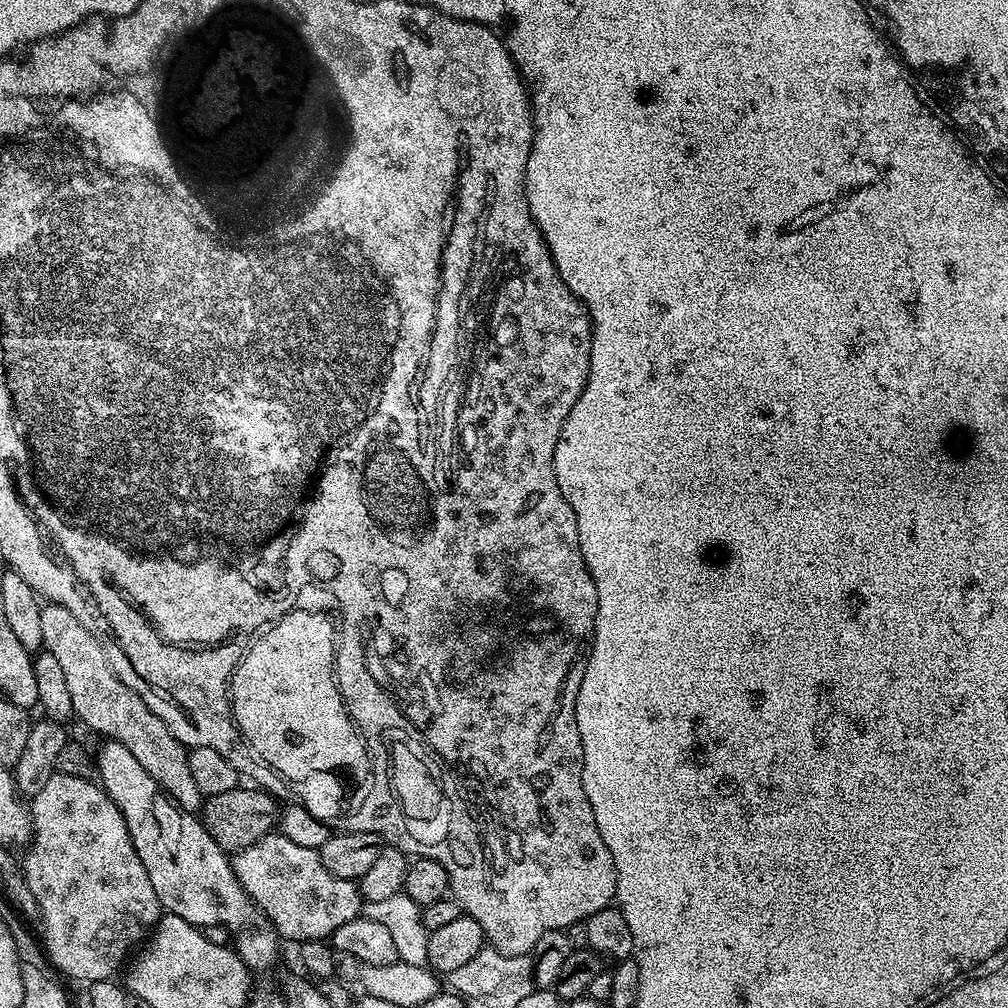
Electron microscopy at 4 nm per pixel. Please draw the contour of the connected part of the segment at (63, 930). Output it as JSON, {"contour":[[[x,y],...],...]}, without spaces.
{"contour":[[[57,771],[46,781],[46,786],[42,786],[42,790],[38,790],[38,794],[31,797],[30,811],[32,814],[32,838],[26,848],[28,853],[22,856],[22,867],[26,886],[30,886],[30,894],[34,894],[34,902],[38,902],[38,921],[40,920],[41,926],[44,927],[44,948],[48,951],[53,966],[58,971],[65,972],[72,980],[91,982],[113,979],[117,975],[115,972],[119,970],[120,963],[122,963],[122,968],[133,949],[151,933],[162,915],[158,894],[154,894],[154,886],[150,882],[150,878],[146,878],[146,866],[142,866],[142,858],[138,858],[138,850],[134,850],[134,842],[130,842],[124,813],[118,810],[118,806],[114,806],[112,799],[104,793],[103,788],[95,779],[74,778],[70,774],[62,774]]]}

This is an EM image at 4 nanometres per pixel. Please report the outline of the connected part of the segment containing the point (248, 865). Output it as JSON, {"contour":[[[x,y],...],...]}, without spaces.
{"contour":[[[269,834],[239,849],[230,861],[242,890],[276,927],[277,937],[285,936],[295,942],[328,940],[334,929],[361,915],[362,897],[357,881],[334,878],[322,866],[317,849],[298,846],[298,842],[290,842],[290,838],[279,834]]]}

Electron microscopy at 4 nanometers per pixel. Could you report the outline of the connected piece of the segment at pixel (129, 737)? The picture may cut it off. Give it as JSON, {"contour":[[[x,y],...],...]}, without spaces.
{"contour":[[[53,603],[42,606],[41,629],[44,648],[54,654],[65,673],[66,686],[69,687],[73,715],[101,737],[122,742],[134,759],[142,765],[142,770],[158,782],[161,790],[179,804],[184,812],[193,814],[201,811],[206,799],[194,782],[188,765],[189,749],[142,702],[142,698],[122,678],[118,678],[115,668],[109,662],[103,643],[90,632],[89,625],[81,621],[78,614],[66,607]]]}

